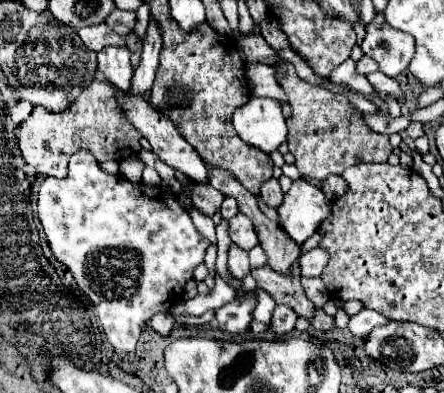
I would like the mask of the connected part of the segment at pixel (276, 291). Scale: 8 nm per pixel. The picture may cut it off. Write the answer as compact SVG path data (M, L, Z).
M298 262L292 268L292 276L282 276L274 270L270 270L268 266L262 268L252 268L250 270L252 278L256 280L258 288L268 292L276 304L286 304L290 306L298 316L312 316L314 314L314 306L312 302L306 298L300 278L298 278Z

